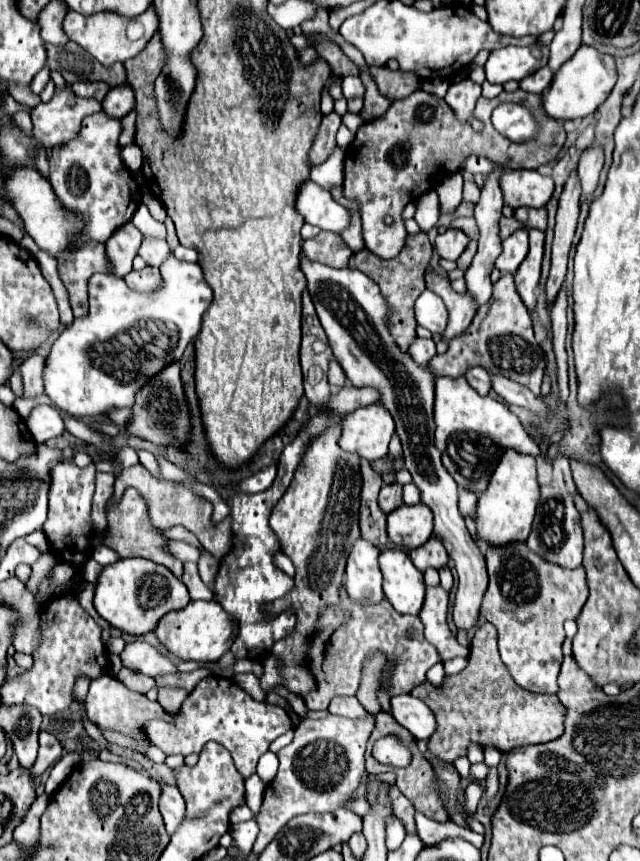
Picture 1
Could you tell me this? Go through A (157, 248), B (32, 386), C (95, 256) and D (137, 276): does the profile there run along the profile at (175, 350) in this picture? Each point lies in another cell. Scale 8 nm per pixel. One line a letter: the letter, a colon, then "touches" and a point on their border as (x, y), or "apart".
A: touches (165, 260)
B: touches (43, 374)
C: touches (97, 272)
D: touches (144, 291)

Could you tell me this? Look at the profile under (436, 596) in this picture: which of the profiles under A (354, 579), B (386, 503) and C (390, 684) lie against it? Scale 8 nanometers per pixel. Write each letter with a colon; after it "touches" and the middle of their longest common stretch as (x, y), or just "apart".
A: apart
B: apart
C: touches (428, 641)

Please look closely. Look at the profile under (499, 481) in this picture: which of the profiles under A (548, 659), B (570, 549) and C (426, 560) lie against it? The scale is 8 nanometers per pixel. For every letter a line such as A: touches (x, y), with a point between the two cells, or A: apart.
A: touches (505, 546)
B: touches (535, 514)
C: apart

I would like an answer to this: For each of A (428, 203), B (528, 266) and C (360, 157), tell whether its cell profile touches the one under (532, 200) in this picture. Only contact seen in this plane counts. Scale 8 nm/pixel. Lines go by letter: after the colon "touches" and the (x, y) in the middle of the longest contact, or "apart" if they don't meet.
A: apart
B: apart
C: touches (523, 168)

